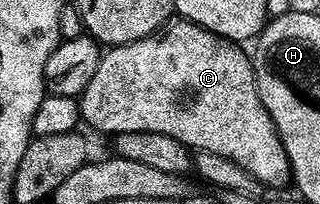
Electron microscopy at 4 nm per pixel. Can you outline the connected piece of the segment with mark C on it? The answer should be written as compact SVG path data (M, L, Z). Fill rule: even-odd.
M170 17L156 34L121 47L108 47L101 54L90 85L78 96L80 118L96 131L109 131L112 137L127 131L162 133L189 149L230 157L230 161L246 169L265 188L287 184L292 177L292 166L274 121L256 92L256 74L249 52L240 47L243 46L239 42L223 39L189 19Z

